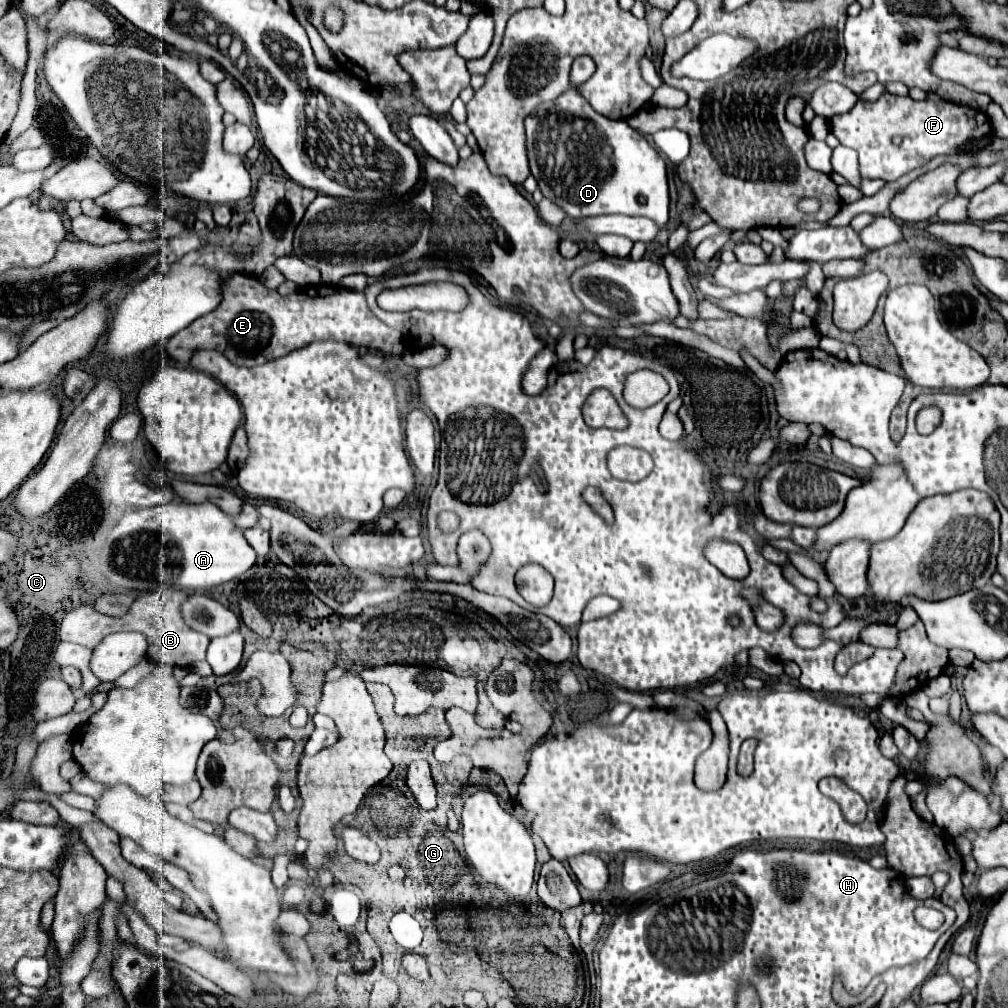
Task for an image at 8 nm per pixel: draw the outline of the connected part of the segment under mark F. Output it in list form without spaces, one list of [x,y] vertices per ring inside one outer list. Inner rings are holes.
[[[883,93],[873,103],[859,99],[851,111],[833,115],[829,123],[831,133],[841,141],[841,145],[859,153],[861,177],[883,181],[897,181],[905,173],[927,165],[937,155],[957,153],[963,145],[971,147],[979,139],[979,133],[981,137],[991,135],[991,123],[987,123],[985,113],[979,117],[979,111],[941,99],[935,93],[929,93],[925,101],[891,93]],[[893,137],[901,137],[901,145],[893,145]]]

